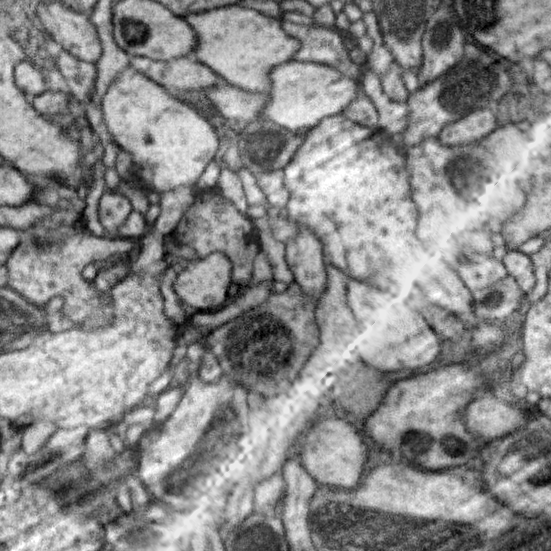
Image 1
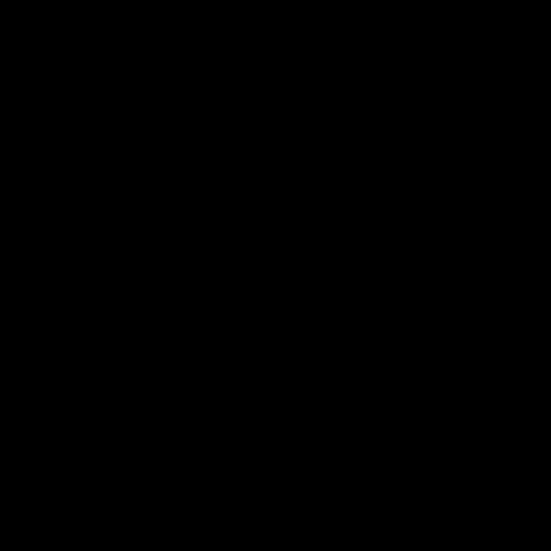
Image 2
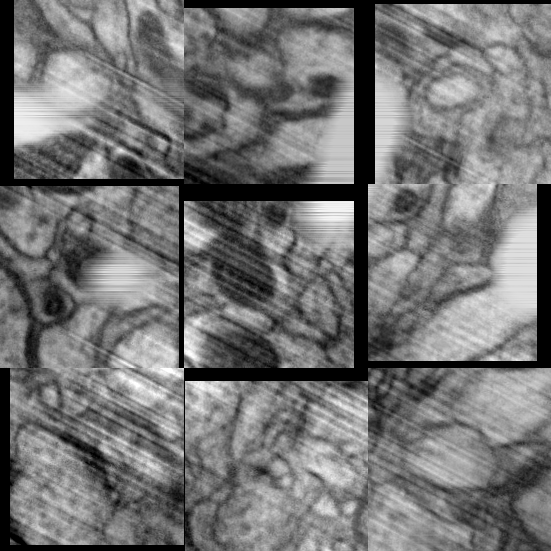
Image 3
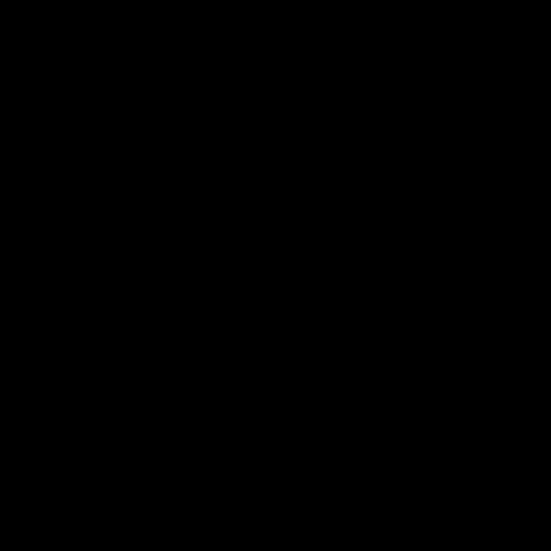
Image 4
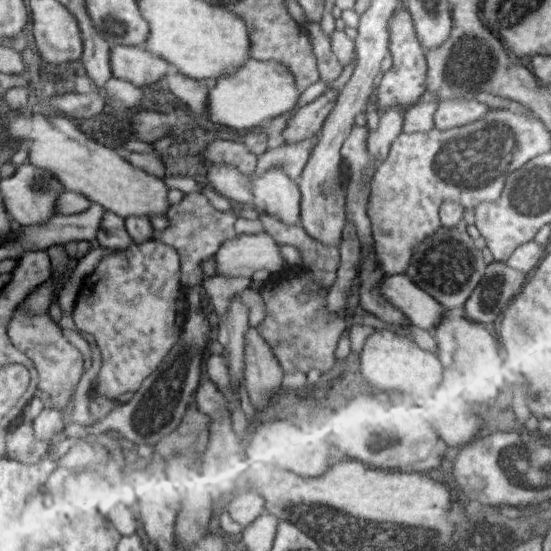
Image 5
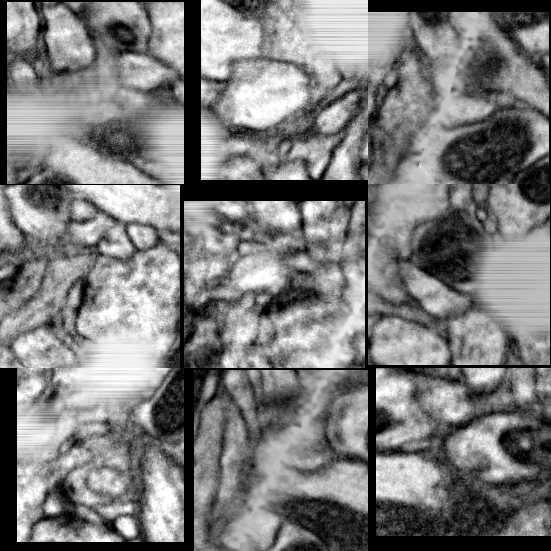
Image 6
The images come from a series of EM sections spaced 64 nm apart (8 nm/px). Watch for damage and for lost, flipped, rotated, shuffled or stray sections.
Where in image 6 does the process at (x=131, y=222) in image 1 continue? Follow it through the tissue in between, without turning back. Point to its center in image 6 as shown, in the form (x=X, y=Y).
(x=144, y=238)

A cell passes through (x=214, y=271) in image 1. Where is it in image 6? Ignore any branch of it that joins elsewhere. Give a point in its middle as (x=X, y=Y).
(x=270, y=271)

